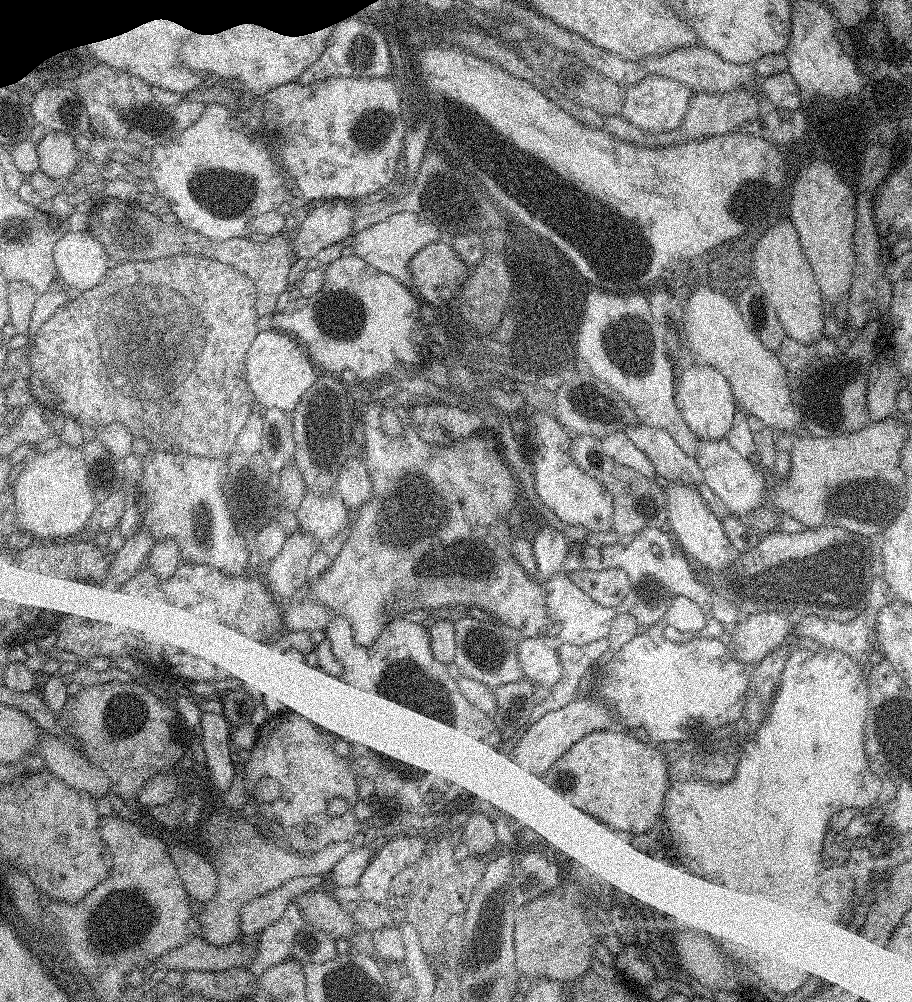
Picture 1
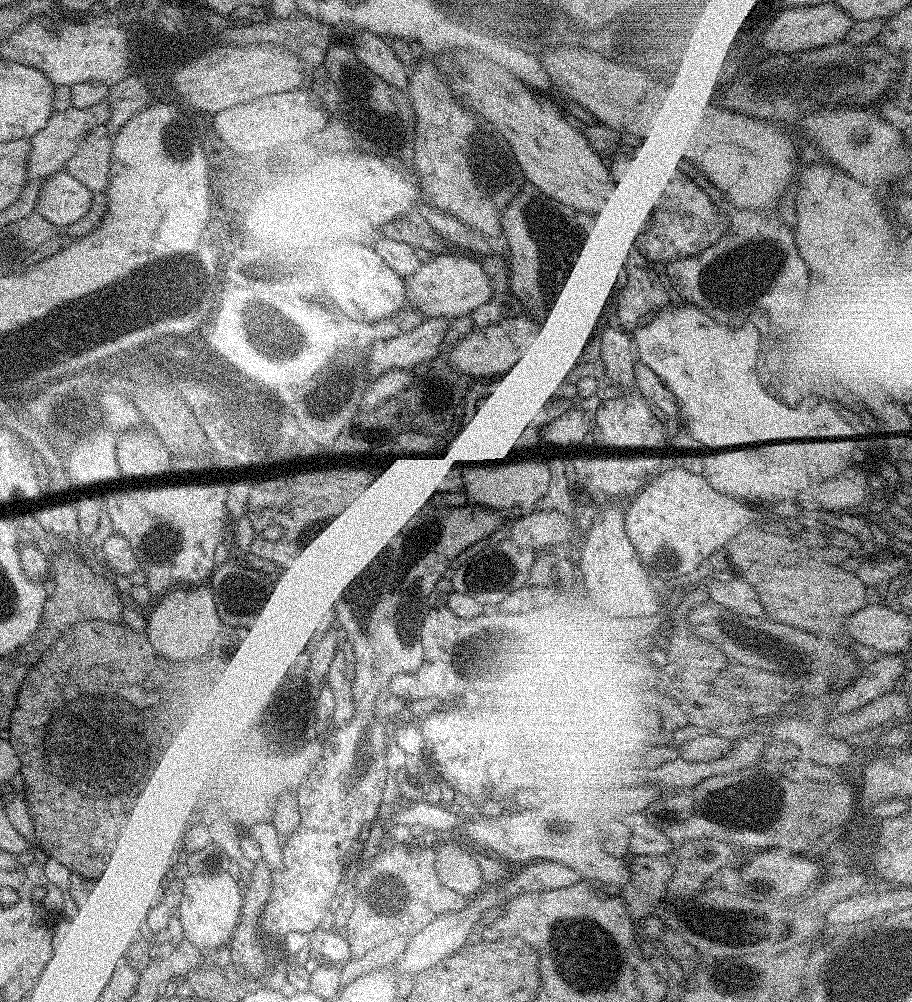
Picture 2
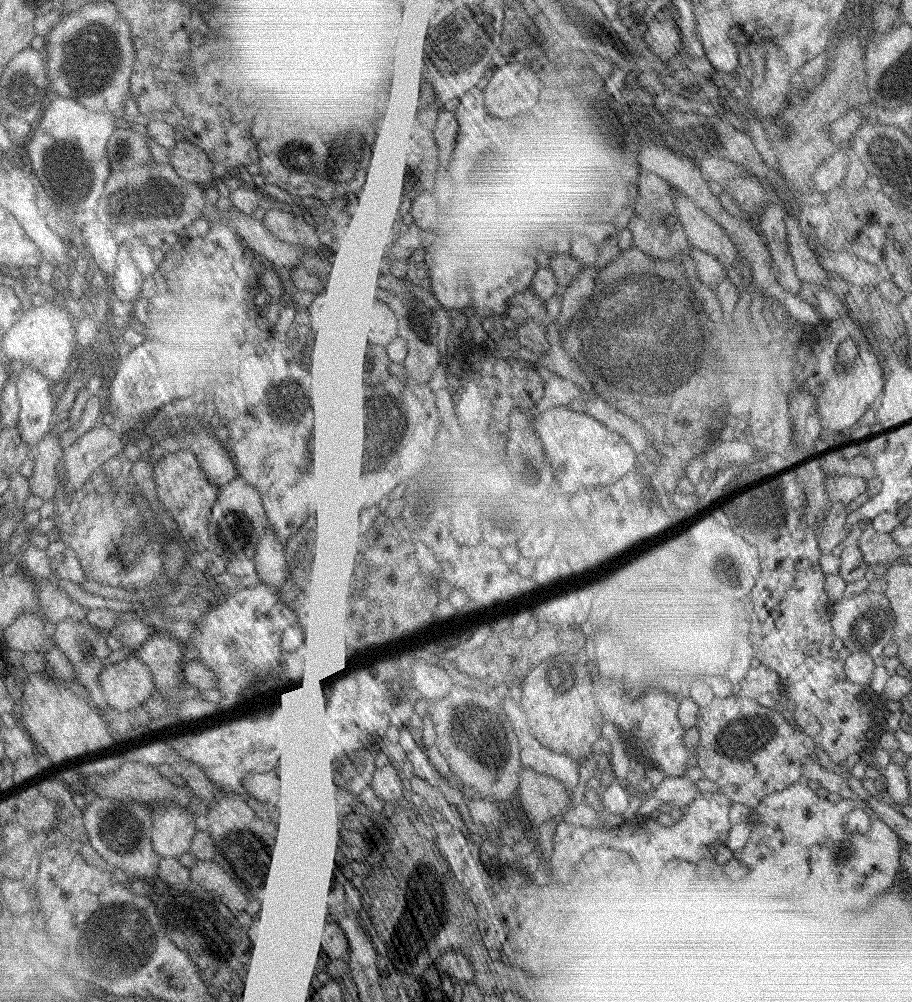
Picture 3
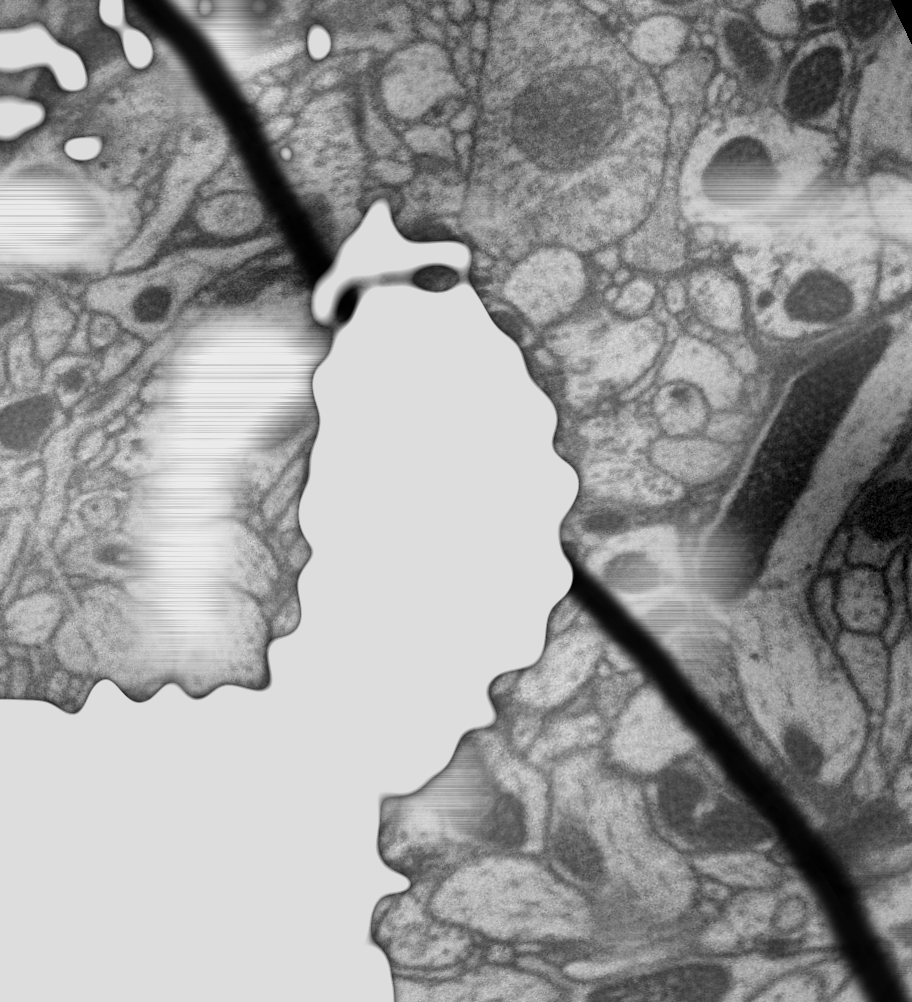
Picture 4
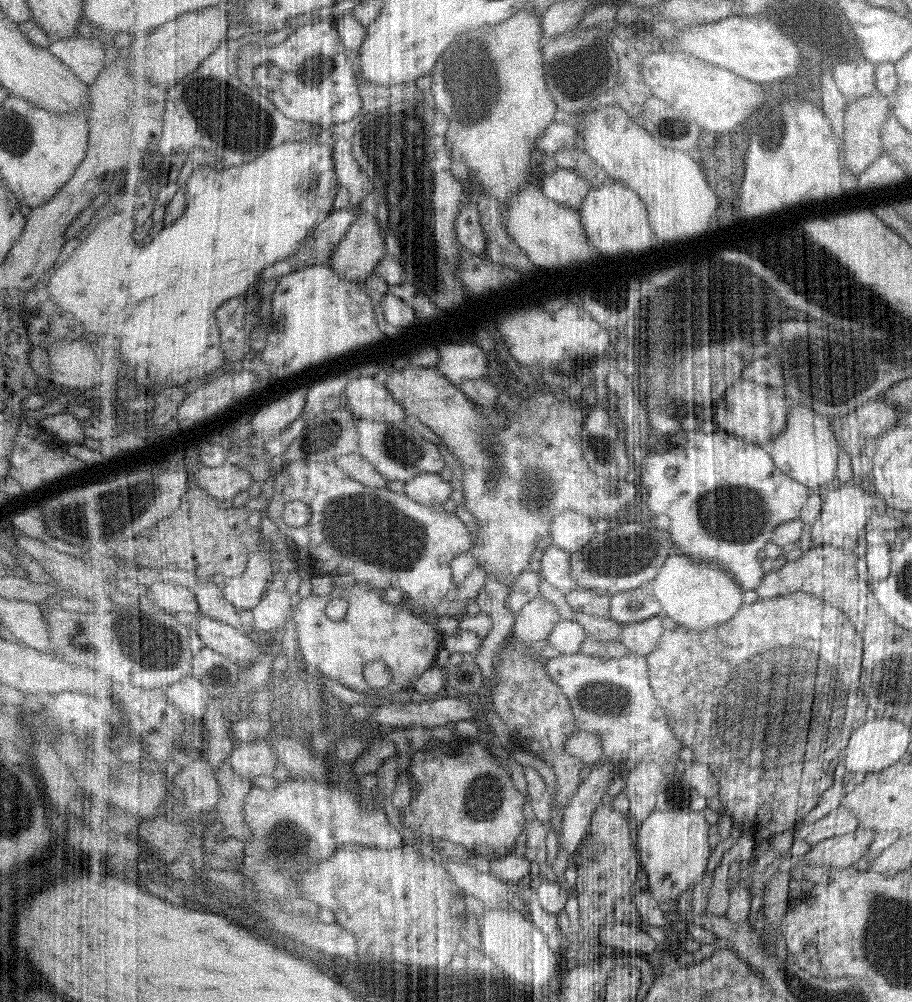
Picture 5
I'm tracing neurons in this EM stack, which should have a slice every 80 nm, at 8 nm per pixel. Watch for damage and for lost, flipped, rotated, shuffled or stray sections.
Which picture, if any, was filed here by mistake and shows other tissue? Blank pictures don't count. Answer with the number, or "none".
3

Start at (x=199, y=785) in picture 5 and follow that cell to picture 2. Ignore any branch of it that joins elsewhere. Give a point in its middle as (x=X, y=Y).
(x=697, y=859)

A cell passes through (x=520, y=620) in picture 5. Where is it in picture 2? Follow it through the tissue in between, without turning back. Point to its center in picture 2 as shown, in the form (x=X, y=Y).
(x=342, y=704)

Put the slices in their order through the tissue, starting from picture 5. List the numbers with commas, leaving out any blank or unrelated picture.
5, 1, 2, 4

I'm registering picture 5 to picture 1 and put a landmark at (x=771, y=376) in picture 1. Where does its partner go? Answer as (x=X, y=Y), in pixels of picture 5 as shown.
(x=613, y=123)

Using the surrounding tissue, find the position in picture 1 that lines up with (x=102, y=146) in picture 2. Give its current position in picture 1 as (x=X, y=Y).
(x=733, y=122)

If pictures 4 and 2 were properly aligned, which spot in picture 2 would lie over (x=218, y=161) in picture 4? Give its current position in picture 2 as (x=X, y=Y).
(x=436, y=920)

